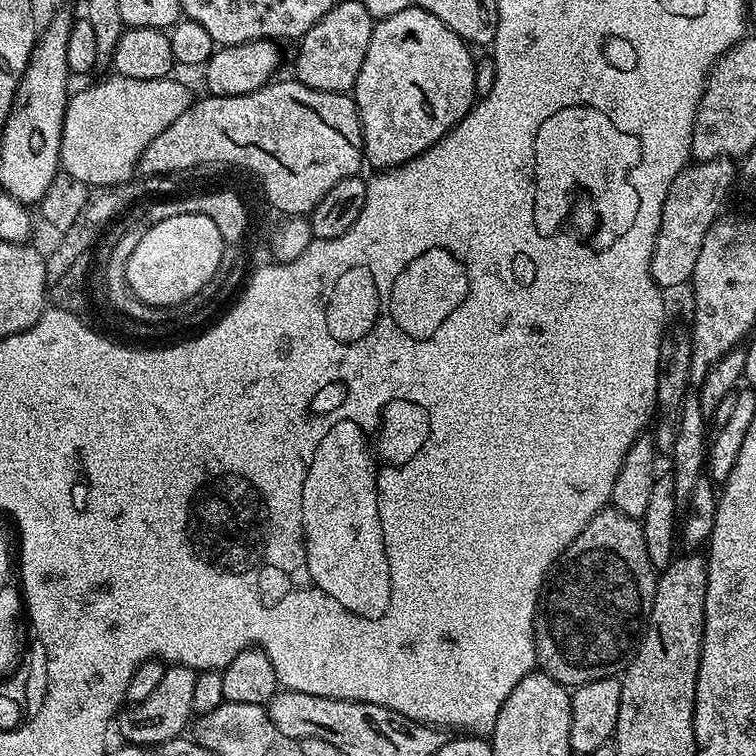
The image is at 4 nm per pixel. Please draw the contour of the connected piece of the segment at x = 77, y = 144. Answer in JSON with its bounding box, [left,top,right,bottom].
[60,76,194,186]

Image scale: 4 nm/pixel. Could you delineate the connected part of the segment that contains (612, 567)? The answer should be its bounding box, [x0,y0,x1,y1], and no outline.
[536,506,657,686]

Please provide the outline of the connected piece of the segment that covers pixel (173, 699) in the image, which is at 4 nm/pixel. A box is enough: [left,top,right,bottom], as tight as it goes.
[119,664,198,746]

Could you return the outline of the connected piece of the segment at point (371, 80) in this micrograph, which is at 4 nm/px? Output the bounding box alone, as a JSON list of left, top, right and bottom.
[354,6,478,170]

